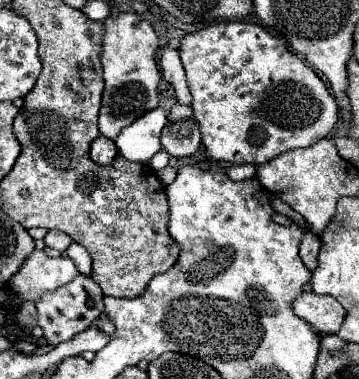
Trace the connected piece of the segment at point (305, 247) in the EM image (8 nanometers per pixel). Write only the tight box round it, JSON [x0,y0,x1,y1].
[300,232,320,270]

